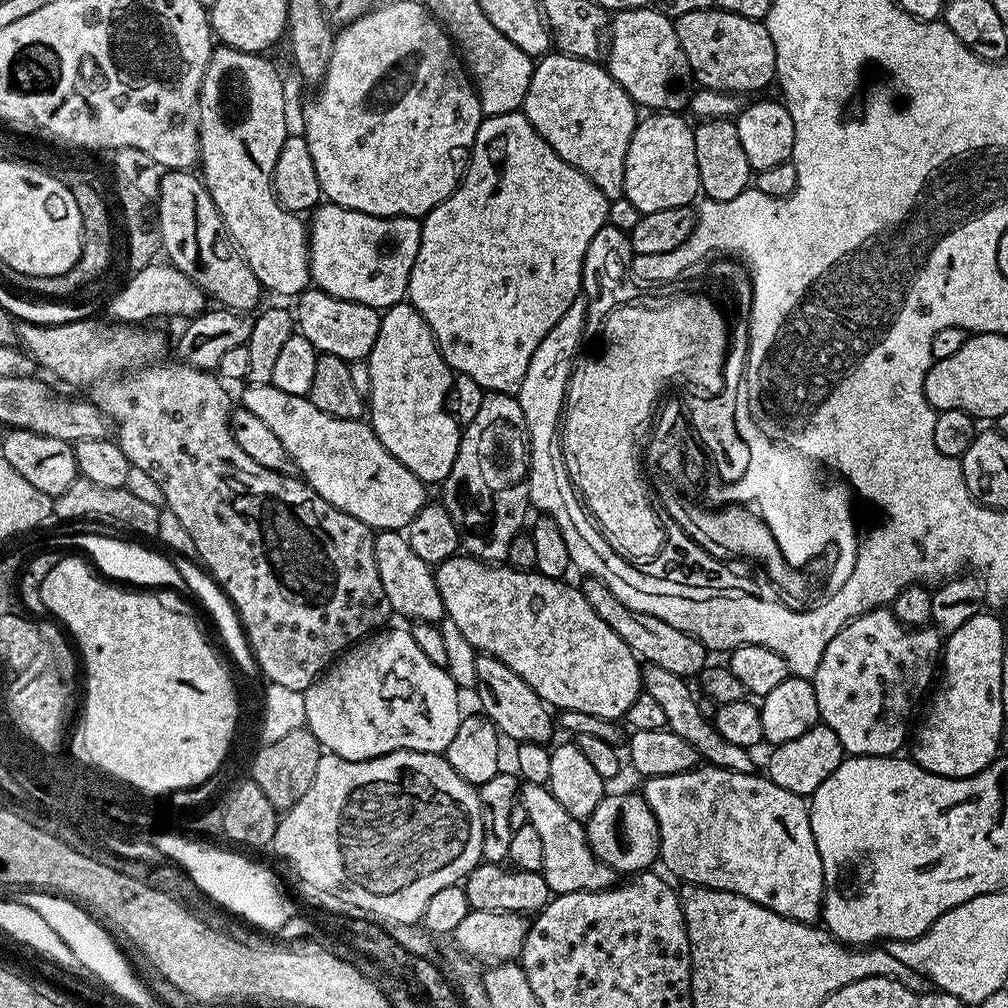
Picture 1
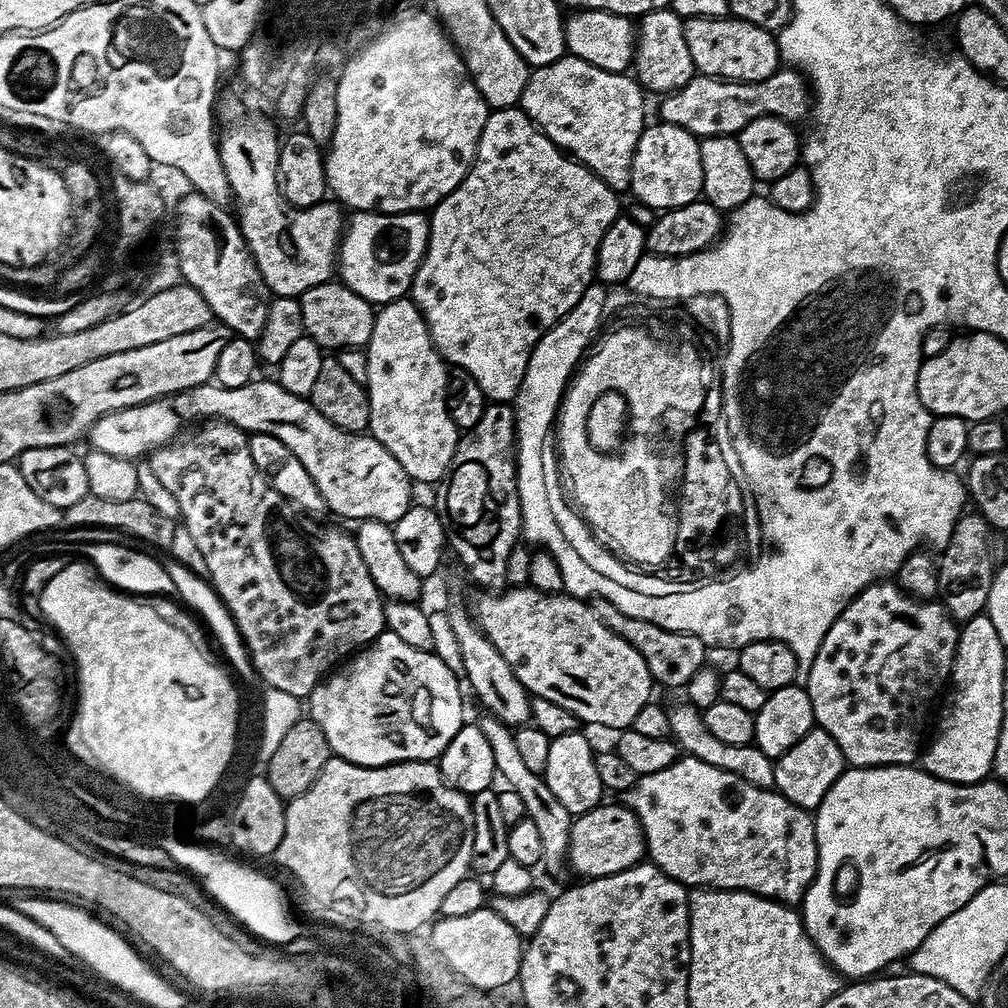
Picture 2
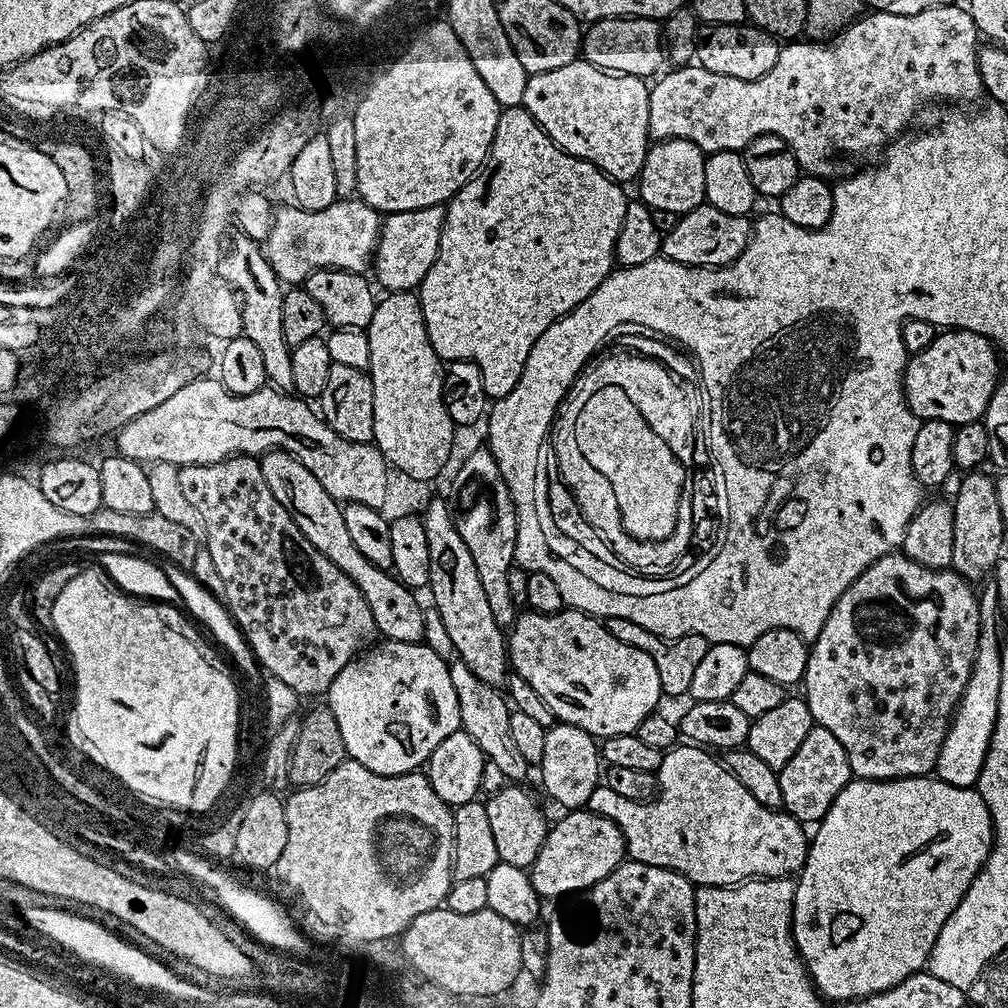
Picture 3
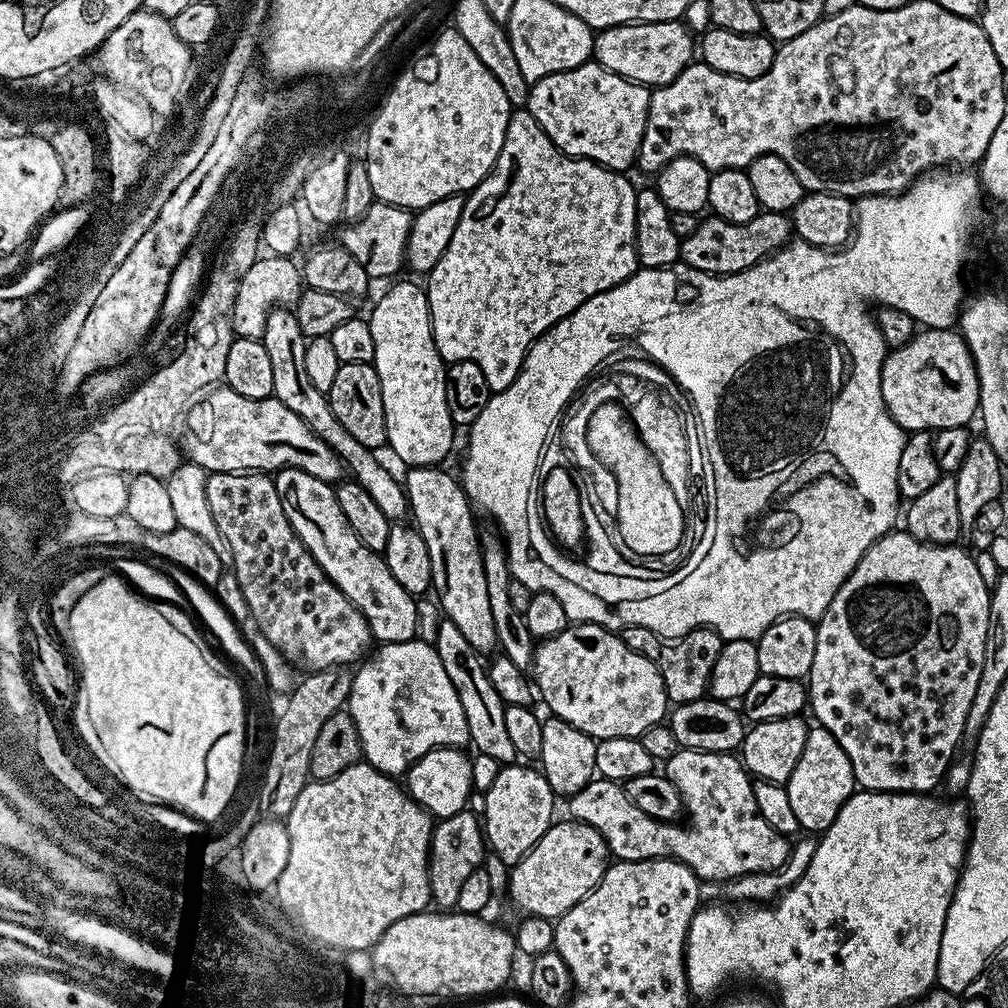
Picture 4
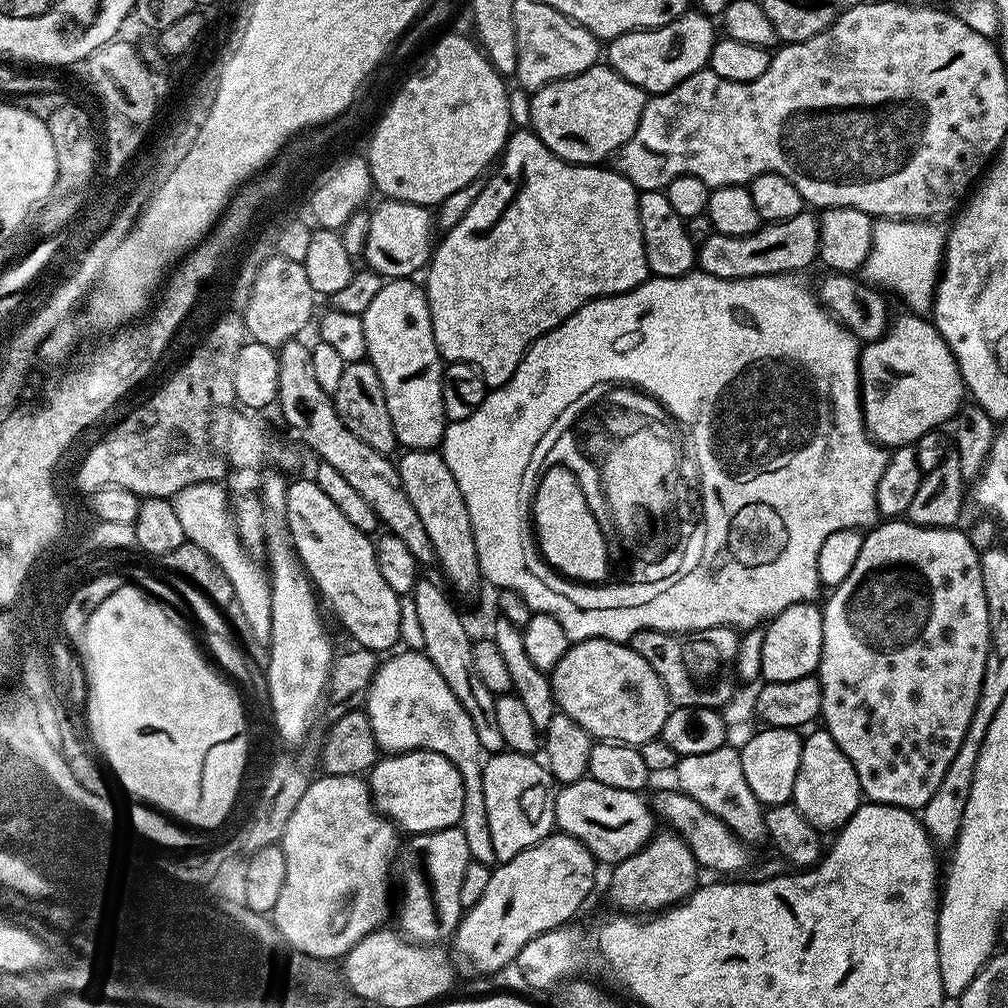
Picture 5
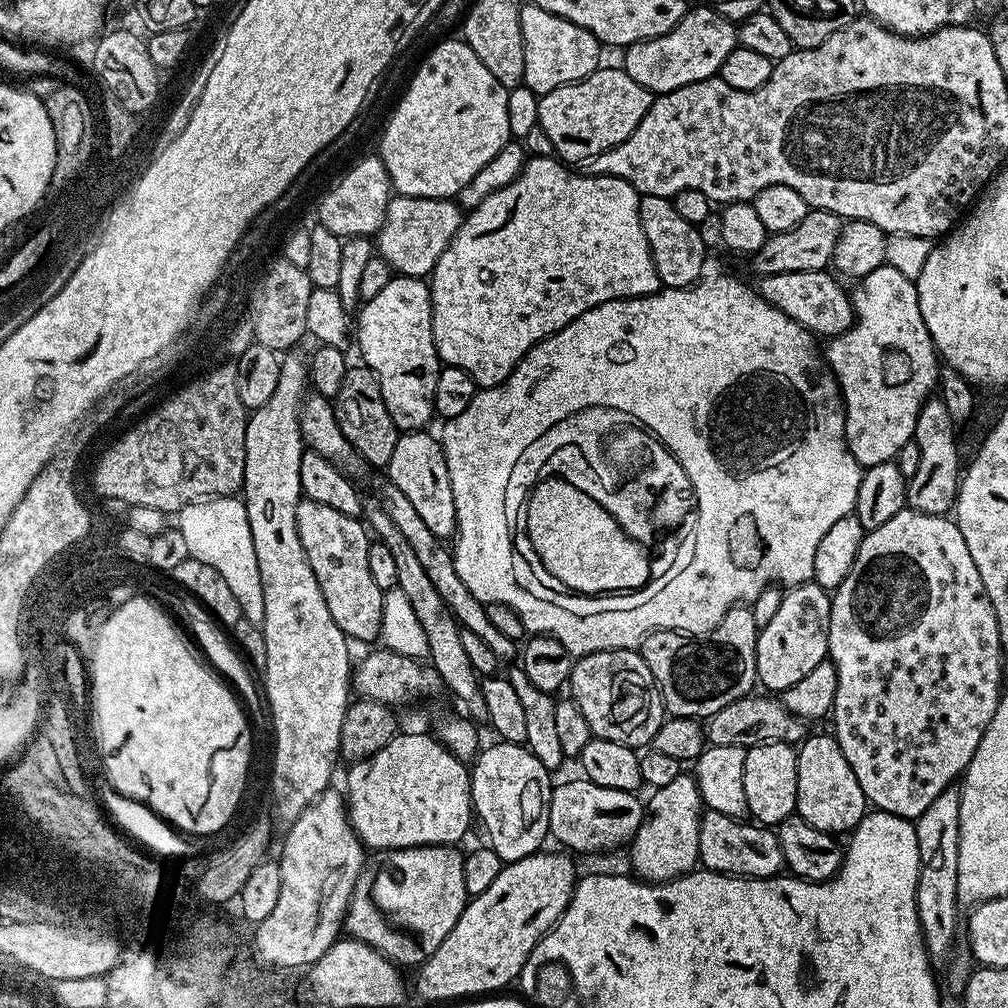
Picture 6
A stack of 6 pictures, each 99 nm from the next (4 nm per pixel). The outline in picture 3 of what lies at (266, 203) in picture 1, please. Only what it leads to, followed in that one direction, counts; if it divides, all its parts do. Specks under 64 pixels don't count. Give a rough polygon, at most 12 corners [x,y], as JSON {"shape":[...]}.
{"shape":[[359,198],[277,207],[266,241],[276,277],[367,273],[381,213]]}

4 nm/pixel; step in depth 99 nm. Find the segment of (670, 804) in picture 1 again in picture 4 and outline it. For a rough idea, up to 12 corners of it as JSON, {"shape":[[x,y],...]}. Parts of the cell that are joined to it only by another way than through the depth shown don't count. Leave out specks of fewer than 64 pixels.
{"shape":[[681,748],[684,822],[593,778],[567,815],[616,860],[674,859],[704,882],[776,872],[760,816],[739,755]]}

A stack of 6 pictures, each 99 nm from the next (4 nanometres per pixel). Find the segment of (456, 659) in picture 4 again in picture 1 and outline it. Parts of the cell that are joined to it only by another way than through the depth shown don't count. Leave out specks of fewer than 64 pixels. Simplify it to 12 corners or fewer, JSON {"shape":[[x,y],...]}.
{"shape":[[542,784],[518,804],[542,841],[540,873],[554,894],[613,887],[585,825]]}

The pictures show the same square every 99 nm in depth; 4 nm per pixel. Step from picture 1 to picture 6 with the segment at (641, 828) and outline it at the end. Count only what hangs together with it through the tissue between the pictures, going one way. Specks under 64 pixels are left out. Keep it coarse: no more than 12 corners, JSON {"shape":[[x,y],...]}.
{"shape":[[571,855],[505,863],[415,969],[422,999],[519,981],[576,890]]}

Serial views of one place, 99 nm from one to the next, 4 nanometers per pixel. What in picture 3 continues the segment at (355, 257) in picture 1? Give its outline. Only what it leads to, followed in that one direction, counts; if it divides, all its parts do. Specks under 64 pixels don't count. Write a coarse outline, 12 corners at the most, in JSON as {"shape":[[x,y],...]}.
{"shape":[[445,205],[383,217],[374,257],[385,293],[419,289]]}

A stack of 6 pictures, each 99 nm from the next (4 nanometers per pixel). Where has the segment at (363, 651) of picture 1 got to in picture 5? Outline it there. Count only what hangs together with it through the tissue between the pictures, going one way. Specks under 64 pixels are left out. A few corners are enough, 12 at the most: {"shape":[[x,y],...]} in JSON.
{"shape":[[420,650],[389,655],[366,711],[381,753],[441,752],[466,786],[486,753]]}

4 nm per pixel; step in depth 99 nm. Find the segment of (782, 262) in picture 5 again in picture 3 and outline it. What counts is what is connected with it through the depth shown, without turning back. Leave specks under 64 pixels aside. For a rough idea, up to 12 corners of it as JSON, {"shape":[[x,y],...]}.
{"shape":[[702,203],[662,236],[662,256],[724,268],[752,236],[748,216]]}

